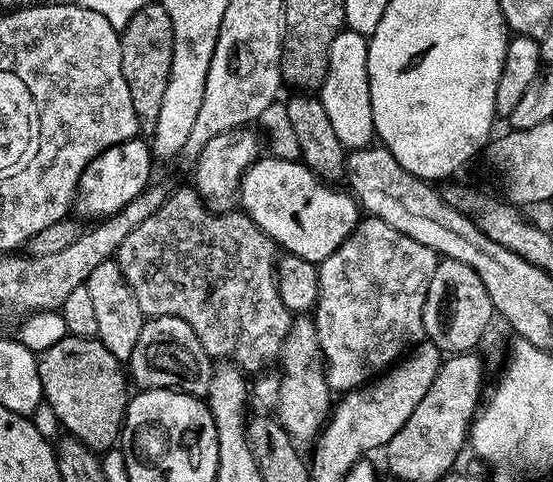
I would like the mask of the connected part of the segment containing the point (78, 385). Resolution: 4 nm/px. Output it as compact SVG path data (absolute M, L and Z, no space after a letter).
M66 335L61 338L51 348L41 351L37 355L37 359L43 401L64 426L66 430L64 432L97 454L104 454L113 449L121 437L122 421L125 418L126 406L130 399L130 391L128 392L130 386L123 363L113 356L108 348L104 348L98 339L74 335Z

